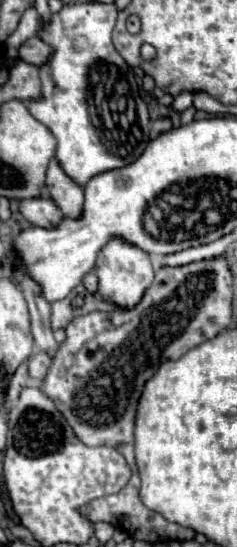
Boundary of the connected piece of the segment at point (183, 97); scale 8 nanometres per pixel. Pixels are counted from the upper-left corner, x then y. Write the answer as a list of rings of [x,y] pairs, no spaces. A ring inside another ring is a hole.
[[[182,92],[174,98],[172,107],[179,112],[182,112],[192,106],[193,94],[191,92]]]

